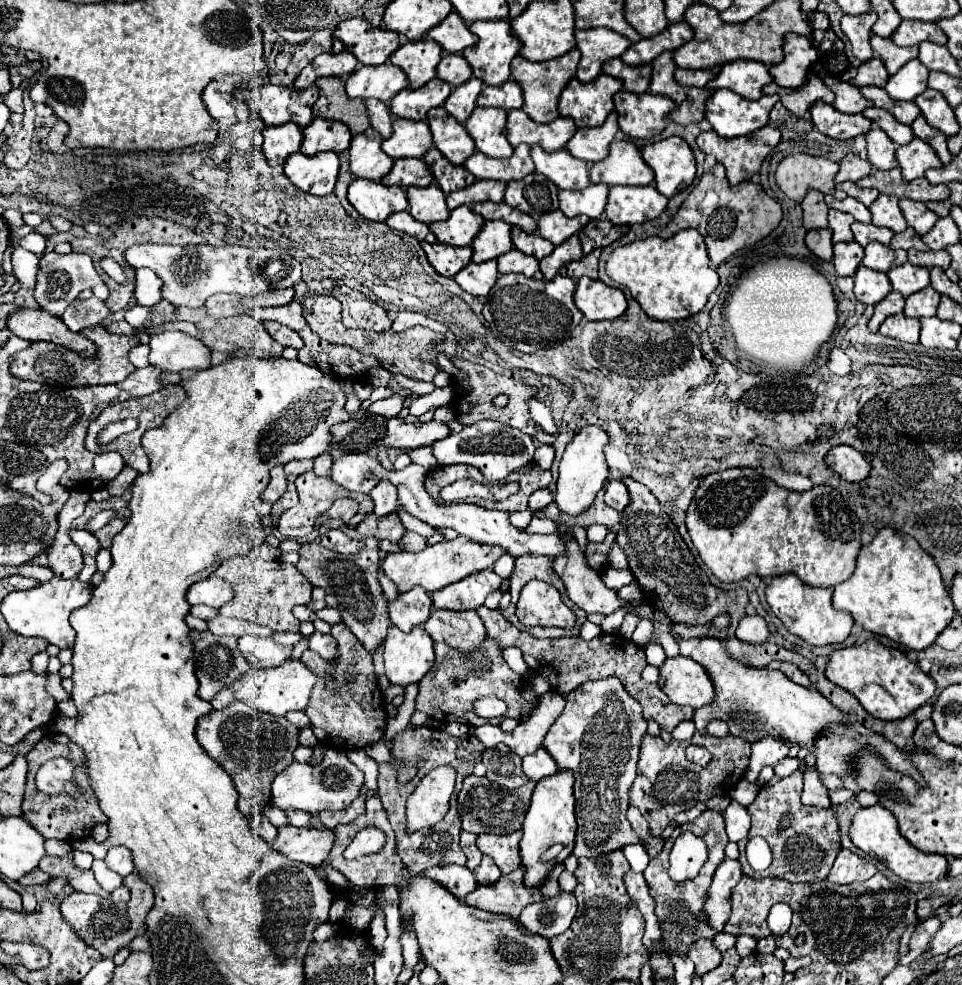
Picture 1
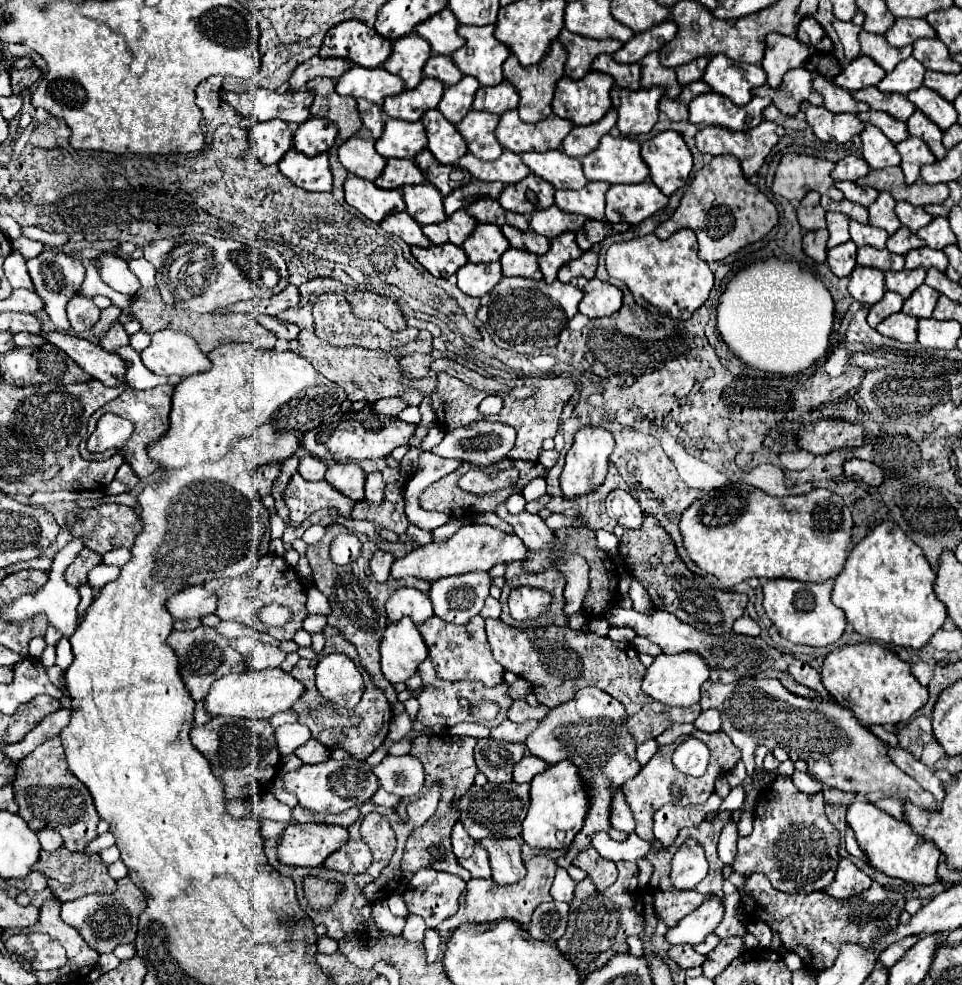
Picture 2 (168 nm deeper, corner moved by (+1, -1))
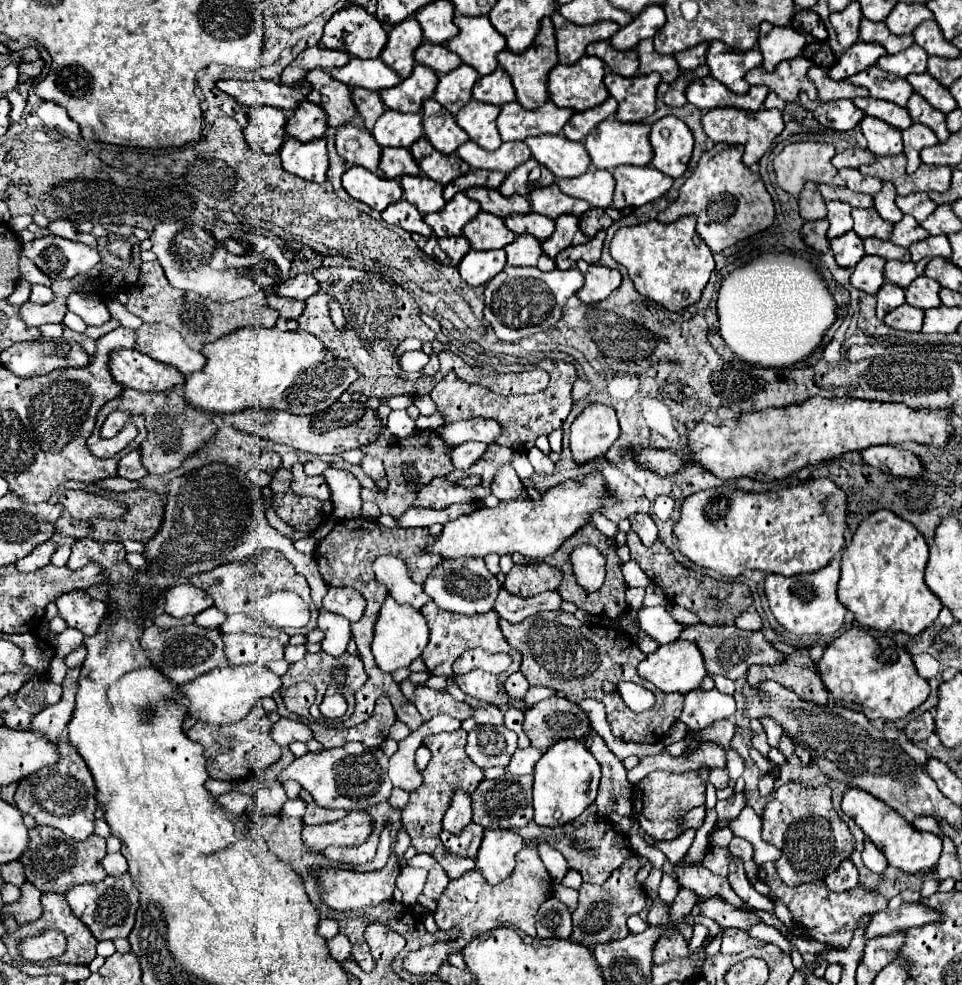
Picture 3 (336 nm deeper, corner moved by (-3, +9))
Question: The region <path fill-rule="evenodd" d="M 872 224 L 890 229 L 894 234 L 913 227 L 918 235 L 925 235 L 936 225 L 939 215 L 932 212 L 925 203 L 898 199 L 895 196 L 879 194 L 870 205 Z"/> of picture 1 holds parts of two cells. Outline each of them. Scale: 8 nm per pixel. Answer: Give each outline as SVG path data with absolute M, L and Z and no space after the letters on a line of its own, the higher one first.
M879 194L876 201L870 205L872 224L890 229L894 234L905 231L908 223L899 207L899 199L895 196Z
M908 198L900 199L899 207L905 221L920 236L929 233L939 219L939 215L928 209L922 202L911 201Z

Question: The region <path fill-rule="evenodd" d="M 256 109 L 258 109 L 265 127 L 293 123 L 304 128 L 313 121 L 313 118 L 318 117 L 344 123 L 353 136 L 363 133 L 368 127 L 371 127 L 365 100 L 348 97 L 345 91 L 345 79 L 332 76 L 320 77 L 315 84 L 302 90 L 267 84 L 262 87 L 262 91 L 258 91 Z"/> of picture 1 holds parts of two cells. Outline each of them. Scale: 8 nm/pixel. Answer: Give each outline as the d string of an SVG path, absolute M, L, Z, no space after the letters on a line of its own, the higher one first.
M320 77L315 85L319 89L319 96L313 106L313 118L321 117L344 123L353 136L371 127L365 100L348 97L345 91L345 79Z
M267 84L258 91L256 109L265 127L293 123L304 128L313 121L313 106L318 96L315 84L302 90Z

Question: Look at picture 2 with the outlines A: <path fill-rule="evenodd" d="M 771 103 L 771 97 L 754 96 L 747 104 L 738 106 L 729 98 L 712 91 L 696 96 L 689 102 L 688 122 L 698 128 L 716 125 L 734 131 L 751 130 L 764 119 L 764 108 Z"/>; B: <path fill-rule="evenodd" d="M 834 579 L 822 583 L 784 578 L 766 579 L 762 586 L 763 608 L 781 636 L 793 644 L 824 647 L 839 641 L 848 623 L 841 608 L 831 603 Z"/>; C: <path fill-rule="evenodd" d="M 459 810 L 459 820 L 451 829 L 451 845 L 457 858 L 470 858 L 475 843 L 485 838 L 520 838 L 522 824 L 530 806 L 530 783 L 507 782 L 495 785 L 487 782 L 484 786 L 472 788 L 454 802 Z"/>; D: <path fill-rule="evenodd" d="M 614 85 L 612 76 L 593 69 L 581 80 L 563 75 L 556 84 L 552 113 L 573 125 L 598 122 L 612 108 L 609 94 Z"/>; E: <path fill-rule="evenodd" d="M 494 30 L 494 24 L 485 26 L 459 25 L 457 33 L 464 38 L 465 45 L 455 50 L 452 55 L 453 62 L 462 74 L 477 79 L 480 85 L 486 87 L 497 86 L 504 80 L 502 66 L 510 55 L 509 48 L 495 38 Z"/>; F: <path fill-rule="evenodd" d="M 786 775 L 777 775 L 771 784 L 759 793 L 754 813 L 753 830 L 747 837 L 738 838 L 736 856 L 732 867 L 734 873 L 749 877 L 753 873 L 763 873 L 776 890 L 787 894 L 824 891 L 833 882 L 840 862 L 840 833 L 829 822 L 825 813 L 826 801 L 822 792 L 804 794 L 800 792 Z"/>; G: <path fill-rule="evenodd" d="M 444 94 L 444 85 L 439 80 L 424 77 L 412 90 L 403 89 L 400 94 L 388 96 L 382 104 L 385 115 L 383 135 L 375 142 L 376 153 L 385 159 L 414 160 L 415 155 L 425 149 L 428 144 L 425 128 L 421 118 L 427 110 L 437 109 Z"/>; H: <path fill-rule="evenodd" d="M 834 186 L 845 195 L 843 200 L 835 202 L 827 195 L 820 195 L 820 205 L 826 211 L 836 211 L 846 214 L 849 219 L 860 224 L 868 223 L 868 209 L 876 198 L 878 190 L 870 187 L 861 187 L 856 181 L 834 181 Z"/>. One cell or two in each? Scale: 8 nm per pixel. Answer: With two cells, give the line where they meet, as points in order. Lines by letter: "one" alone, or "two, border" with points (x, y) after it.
A: one
B: one
C: two, border (457, 821), (466, 831), (477, 841)
D: one
E: one
F: one
G: two, border (385, 118), (389, 116), (407, 121), (420, 121)
H: two, border (844, 198), (861, 203), (867, 209)

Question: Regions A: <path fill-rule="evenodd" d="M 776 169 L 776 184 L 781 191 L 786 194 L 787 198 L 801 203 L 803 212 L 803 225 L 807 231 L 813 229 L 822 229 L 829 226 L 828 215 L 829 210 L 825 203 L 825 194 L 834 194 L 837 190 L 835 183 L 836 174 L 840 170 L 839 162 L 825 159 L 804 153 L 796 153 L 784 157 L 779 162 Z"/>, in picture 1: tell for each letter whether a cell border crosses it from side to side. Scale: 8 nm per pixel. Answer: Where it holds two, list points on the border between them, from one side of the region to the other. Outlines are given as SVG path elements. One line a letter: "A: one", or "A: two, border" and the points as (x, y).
A: two, border (824, 194), (817, 189), (811, 189), (801, 202)

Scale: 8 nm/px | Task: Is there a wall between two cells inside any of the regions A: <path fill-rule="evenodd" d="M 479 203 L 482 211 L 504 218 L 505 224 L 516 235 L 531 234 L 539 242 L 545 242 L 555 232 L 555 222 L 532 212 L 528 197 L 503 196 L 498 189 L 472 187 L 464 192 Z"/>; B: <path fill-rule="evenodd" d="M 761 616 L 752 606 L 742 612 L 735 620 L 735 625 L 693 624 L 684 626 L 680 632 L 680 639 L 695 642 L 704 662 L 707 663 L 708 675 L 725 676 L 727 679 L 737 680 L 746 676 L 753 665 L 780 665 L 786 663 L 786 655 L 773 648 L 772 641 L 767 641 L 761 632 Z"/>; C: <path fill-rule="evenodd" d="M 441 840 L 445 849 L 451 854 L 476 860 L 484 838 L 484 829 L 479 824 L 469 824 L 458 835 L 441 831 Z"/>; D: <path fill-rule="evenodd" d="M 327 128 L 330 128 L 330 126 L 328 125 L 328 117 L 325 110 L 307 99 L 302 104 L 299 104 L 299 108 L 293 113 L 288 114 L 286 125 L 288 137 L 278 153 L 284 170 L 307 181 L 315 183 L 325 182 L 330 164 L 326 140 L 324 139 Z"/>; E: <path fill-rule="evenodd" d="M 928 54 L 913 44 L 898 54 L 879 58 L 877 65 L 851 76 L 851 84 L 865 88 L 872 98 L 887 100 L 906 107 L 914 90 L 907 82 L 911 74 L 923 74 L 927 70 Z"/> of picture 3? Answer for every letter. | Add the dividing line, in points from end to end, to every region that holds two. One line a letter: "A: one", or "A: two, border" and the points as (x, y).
A: two, border (531, 211), (509, 214), (504, 218)
B: two, border (733, 625), (743, 629), (760, 630)
C: one
D: two, border (288, 137), (294, 137), (303, 142), (318, 137), (323, 138)
E: two, border (876, 66), (891, 73), (905, 79)

